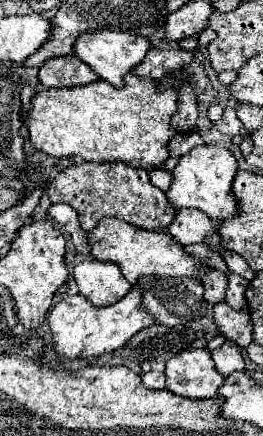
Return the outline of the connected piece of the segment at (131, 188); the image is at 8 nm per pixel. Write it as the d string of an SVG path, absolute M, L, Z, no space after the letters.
M80 162L78 166L64 168L50 184L48 196L52 202L70 204L82 216L82 228L92 228L94 220L116 216L132 226L144 230L164 230L174 220L174 208L168 204L166 194L154 188L144 168L132 168L124 162Z

